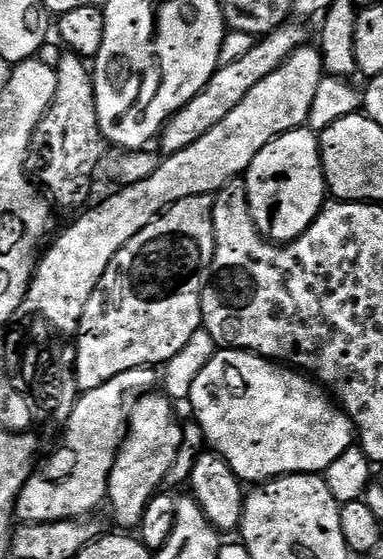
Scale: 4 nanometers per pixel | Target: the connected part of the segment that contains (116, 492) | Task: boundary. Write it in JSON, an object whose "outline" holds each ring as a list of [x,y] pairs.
{"outline":[[[159,391],[142,394],[130,406],[127,435],[115,456],[107,484],[107,501],[120,530],[138,530],[139,524],[143,522],[147,504],[160,492],[165,475],[177,459],[183,426],[179,421],[175,422],[174,408],[176,409],[176,406],[171,398]]]}

